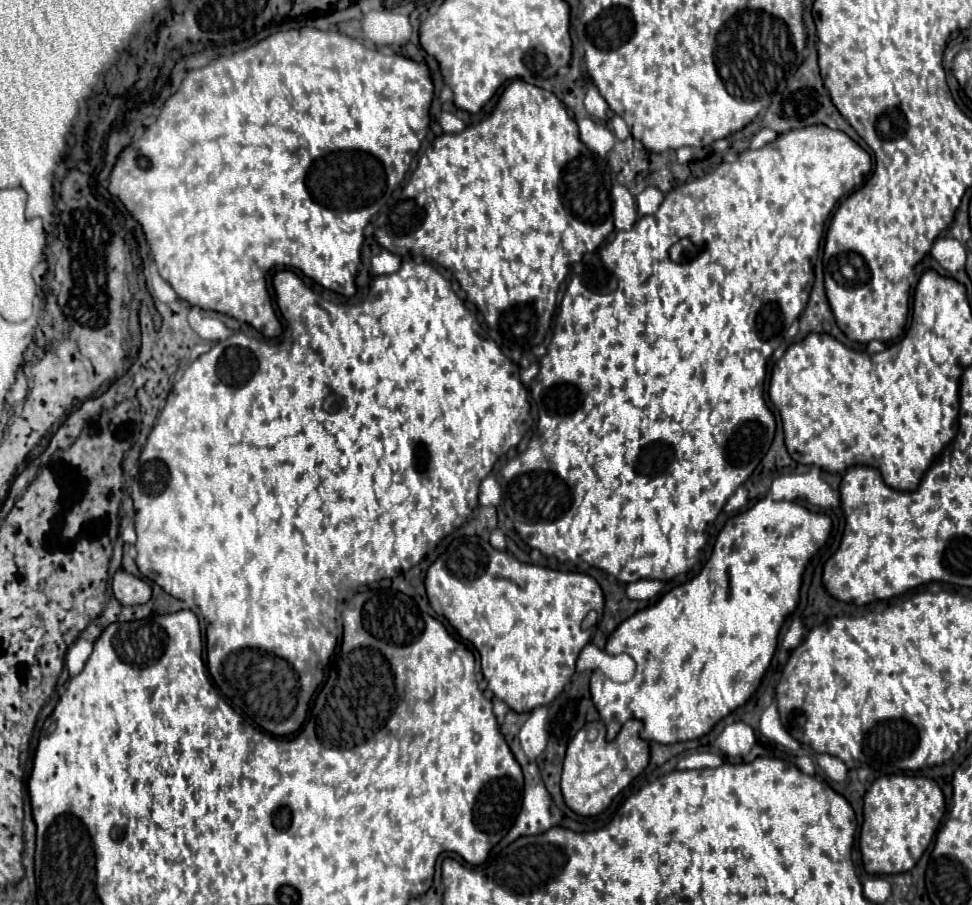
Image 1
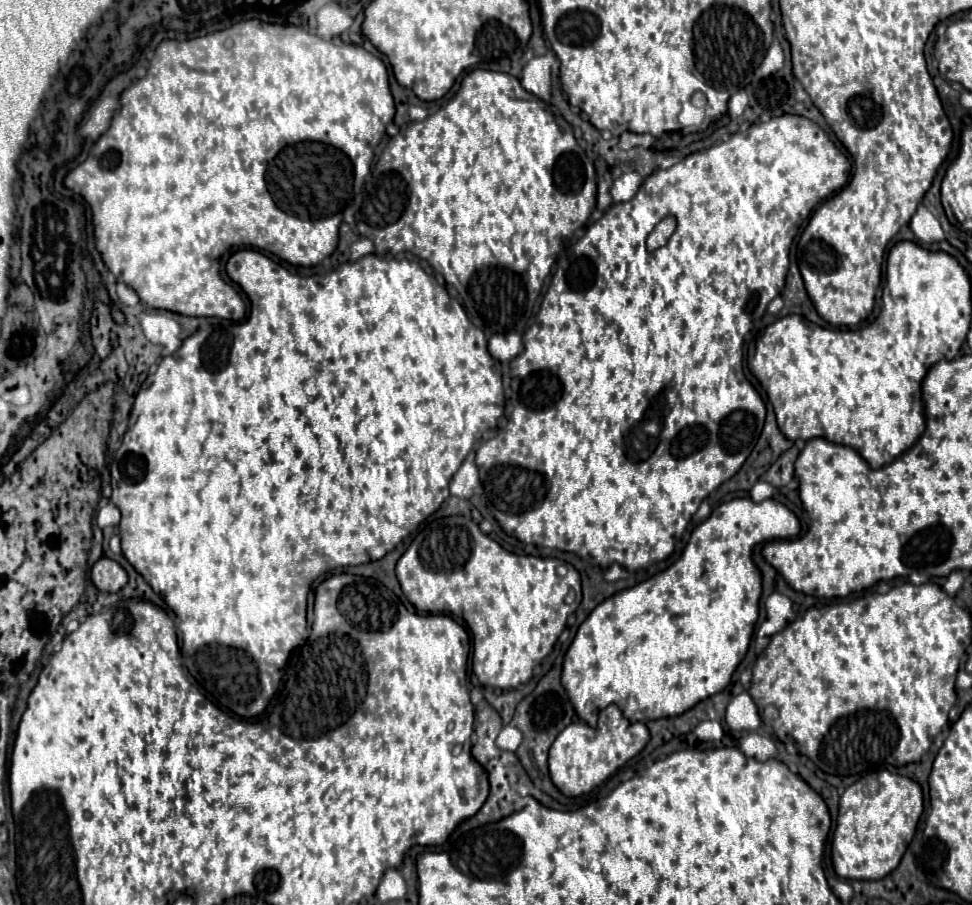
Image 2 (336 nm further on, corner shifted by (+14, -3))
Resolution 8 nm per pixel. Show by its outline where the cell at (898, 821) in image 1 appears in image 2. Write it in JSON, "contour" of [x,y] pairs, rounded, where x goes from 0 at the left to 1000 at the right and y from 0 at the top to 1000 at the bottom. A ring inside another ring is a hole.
{"contour":[[[905,851],[872,869],[864,882],[864,899],[856,924],[856,957],[864,970],[905,972],[916,966],[932,941],[949,899],[947,869],[926,855]]]}

